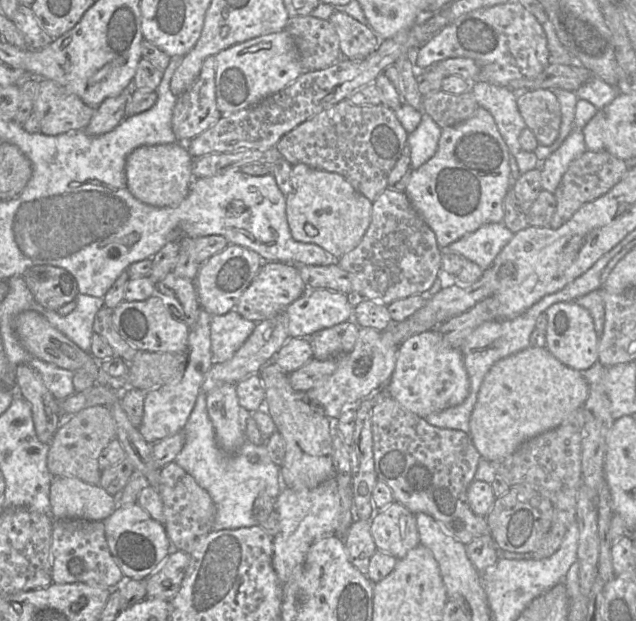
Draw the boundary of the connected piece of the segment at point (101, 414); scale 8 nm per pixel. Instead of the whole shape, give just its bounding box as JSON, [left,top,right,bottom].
[47,406,115,485]

